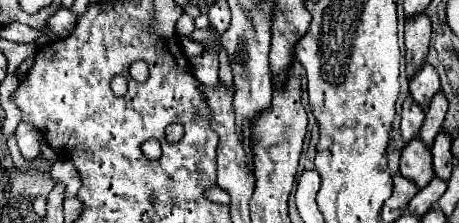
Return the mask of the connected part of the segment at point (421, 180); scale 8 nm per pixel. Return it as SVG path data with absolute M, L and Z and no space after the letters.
M416 137L402 149L400 159L400 175L416 183L416 187L426 187L434 177L432 171L432 155L430 149Z

